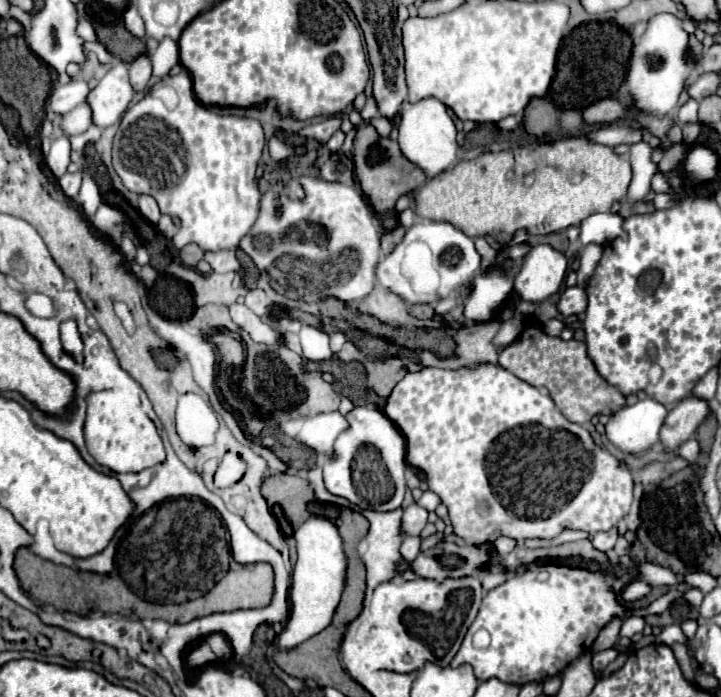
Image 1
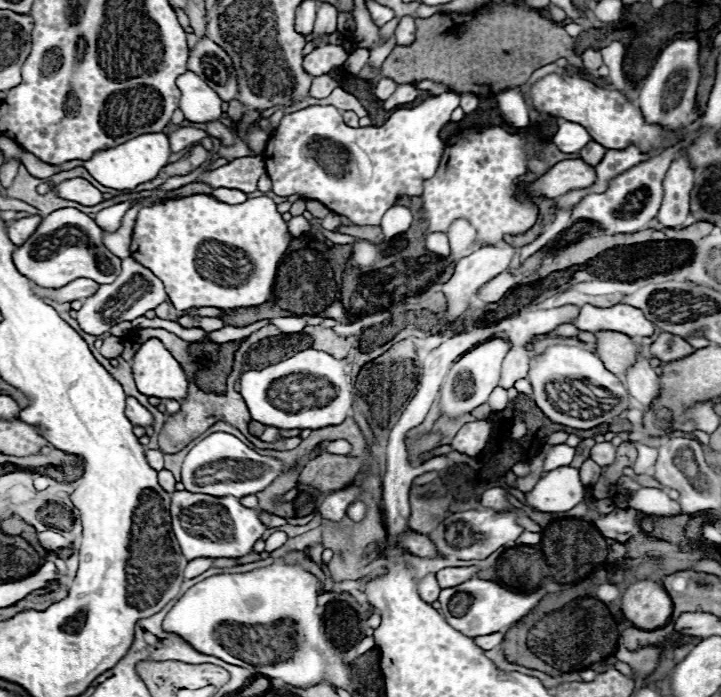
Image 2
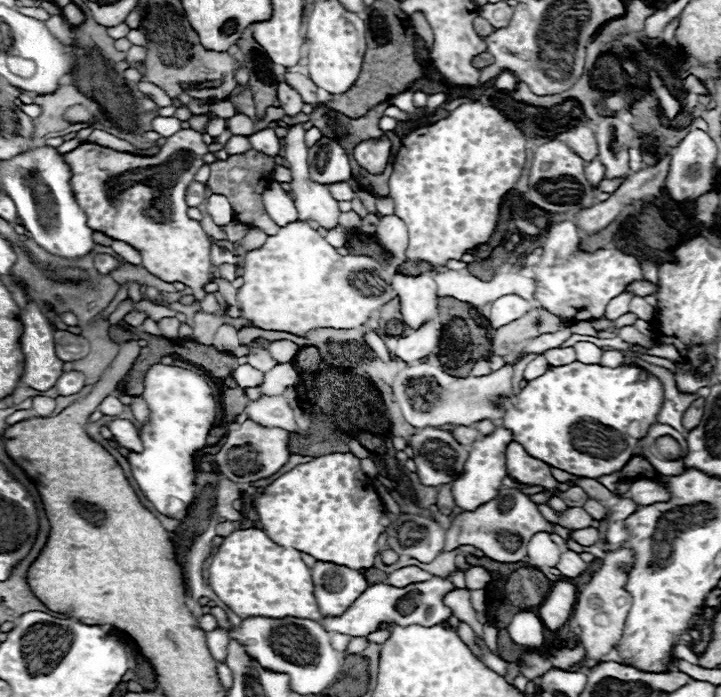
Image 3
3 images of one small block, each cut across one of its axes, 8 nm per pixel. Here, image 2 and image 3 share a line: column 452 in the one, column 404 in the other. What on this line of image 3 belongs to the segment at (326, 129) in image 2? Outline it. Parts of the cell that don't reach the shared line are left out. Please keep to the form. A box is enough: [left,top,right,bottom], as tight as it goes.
[390,92,418,112]

